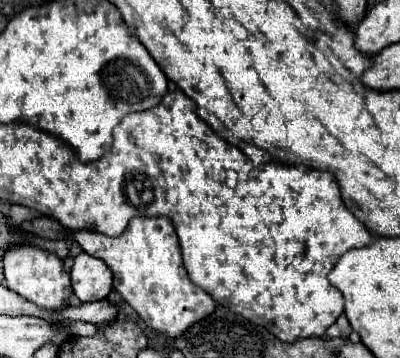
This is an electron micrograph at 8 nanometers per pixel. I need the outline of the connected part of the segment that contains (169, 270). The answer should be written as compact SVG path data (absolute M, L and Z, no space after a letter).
M166 217L132 219L128 231L120 237L106 237L94 231L76 231L74 239L86 253L102 259L114 273L114 289L140 315L140 319L168 339L178 339L194 323L208 317L216 303L200 287L196 287L182 265L176 231Z

